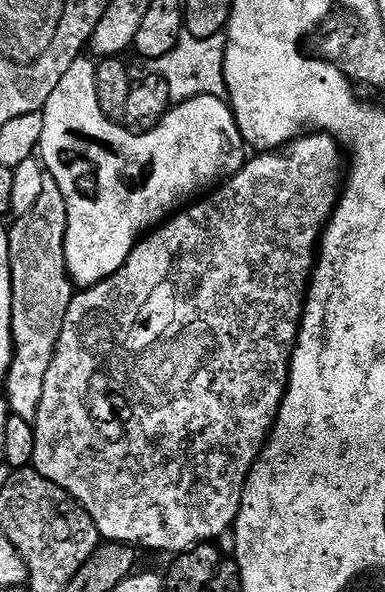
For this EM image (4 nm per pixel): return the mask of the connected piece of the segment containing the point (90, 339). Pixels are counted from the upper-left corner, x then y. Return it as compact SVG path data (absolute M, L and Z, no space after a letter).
M313 133L294 140L275 153L260 153L255 156L257 159L249 158L223 186L211 192L212 199L205 203L193 202L189 211L173 214L163 225L145 234L118 273L73 294L42 385L42 397L32 429L34 453L31 466L53 488L64 490L84 506L83 514L92 518L91 526L101 540L179 553L199 547L201 543L216 541L227 527L229 530L235 524L240 492L284 400L290 345L295 344L298 330L298 319L295 314L292 316L292 306L296 298L298 303L302 293L308 290L314 252L336 209L338 188L342 183L339 153L338 144L331 135Z

